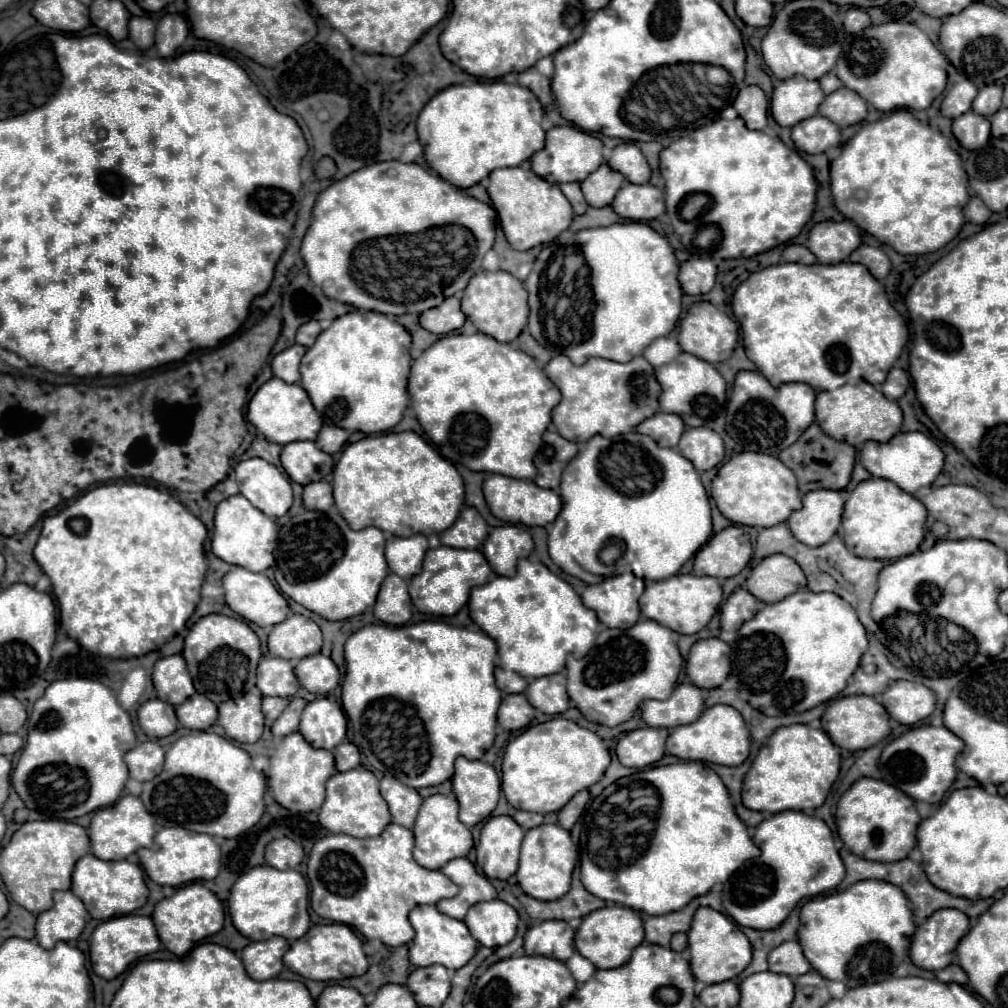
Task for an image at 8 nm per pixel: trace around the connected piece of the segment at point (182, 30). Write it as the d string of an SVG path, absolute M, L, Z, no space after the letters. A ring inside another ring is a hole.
M165 14L155 30L155 46L161 58L171 58L189 34L187 20L181 14Z

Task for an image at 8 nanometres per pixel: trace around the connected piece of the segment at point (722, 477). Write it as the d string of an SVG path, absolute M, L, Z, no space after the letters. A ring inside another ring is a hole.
M741 452L723 464L713 478L711 494L719 512L741 526L775 526L803 508L795 474L779 458L759 452Z

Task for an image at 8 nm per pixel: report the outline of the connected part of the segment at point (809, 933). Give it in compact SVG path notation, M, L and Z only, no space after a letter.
M863 880L843 892L807 900L803 904L801 914L803 918L797 932L797 940L803 946L805 958L823 978L839 980L847 988L875 984L889 978L897 970L897 966L909 956L907 950L911 944L911 936L915 932L915 922L905 894L895 884L883 880Z

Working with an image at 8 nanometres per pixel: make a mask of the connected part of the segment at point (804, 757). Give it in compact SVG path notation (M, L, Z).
M791 724L777 728L765 746L761 746L749 772L743 780L743 804L757 812L809 810L819 808L833 782L839 776L839 748L823 730L813 730L807 724Z

